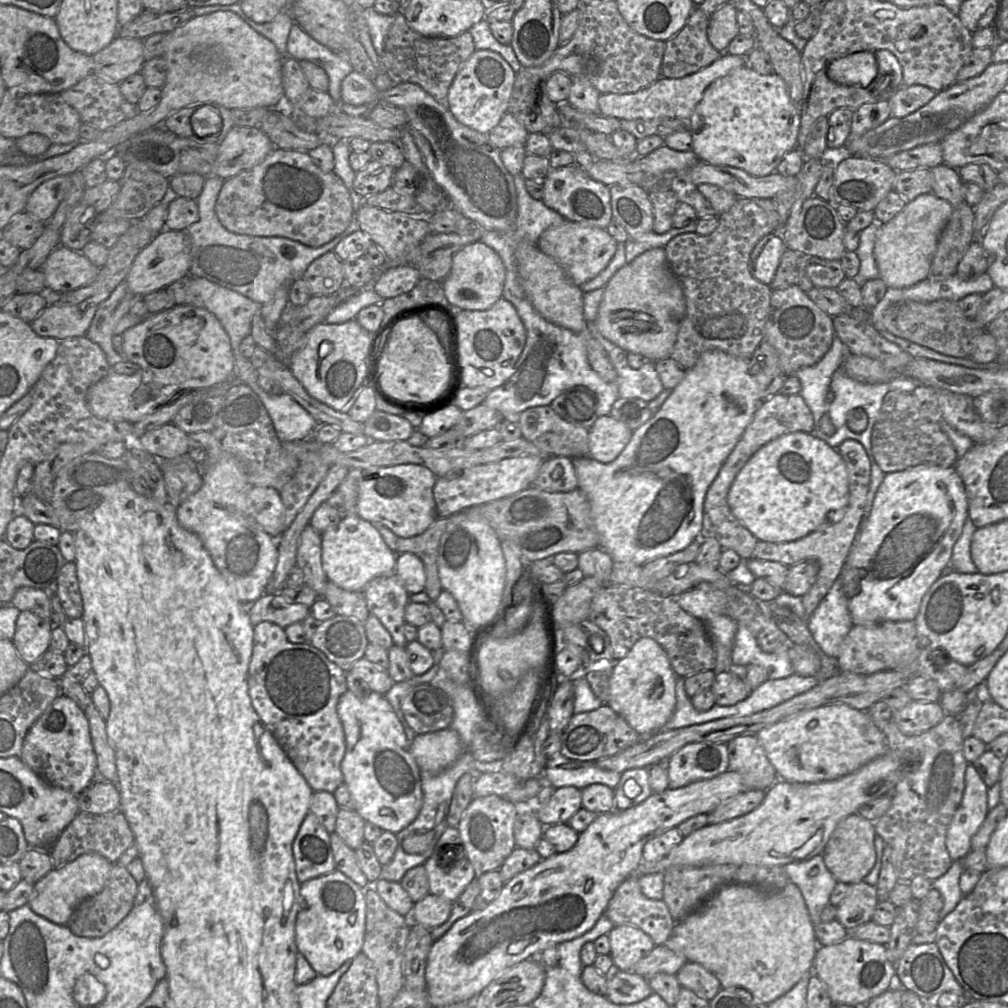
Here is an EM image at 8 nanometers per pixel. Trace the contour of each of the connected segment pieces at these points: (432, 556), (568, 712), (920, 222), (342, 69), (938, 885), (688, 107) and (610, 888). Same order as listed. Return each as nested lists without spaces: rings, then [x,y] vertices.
[[[449,517],[436,518],[422,534],[408,538],[398,537],[396,544],[397,555],[408,552],[415,554],[422,560],[426,576],[425,592],[433,601],[442,591],[437,557],[440,540],[446,530],[448,519]]]
[[[571,680],[560,682],[554,689],[547,717],[549,728],[554,732],[563,732],[574,714],[574,687]]]
[[[933,193],[919,195],[889,222],[879,224],[874,257],[881,278],[889,288],[906,288],[928,278],[940,235],[954,207]]]
[[[294,22],[287,40],[288,56],[298,61],[307,60],[324,69],[329,77],[328,93],[336,104],[341,103],[341,84],[354,71],[345,53],[320,44]]]
[[[962,858],[953,861],[951,867],[943,876],[931,882],[931,887],[938,890],[944,899],[944,907],[939,913],[939,922],[952,912],[964,897],[959,887],[960,876],[963,871]]]
[[[724,52],[710,65],[682,78],[659,77],[651,85],[633,93],[602,93],[599,97],[599,113],[618,119],[680,118],[689,119],[705,90],[716,79],[727,75],[731,70],[747,65],[745,56]]]
[[[726,772],[707,780],[700,780],[679,789],[652,793],[642,803],[626,810],[602,813],[582,832],[576,845],[567,852],[541,859],[536,865],[506,882],[499,895],[484,909],[472,910],[457,920],[450,929],[433,942],[426,964],[426,991],[436,1005],[474,1002],[477,995],[499,974],[528,958],[535,958],[548,947],[579,937],[590,930],[618,886],[635,874],[643,859],[643,847],[666,830],[678,827],[687,819],[709,814],[726,800],[744,792],[747,787],[741,775]]]

